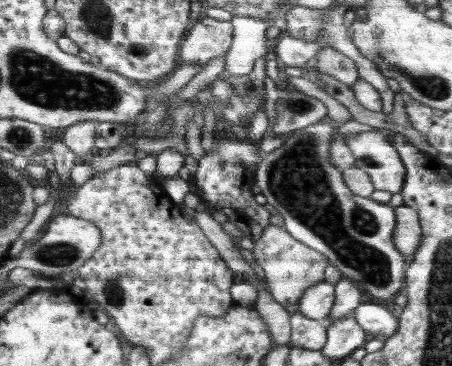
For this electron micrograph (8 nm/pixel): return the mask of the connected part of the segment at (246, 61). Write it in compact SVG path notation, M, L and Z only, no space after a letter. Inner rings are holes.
M233 16L231 23L233 36L230 49L224 56L224 73L230 77L245 76L252 71L254 61L259 57L264 58L267 53L266 31L270 22L254 16Z

